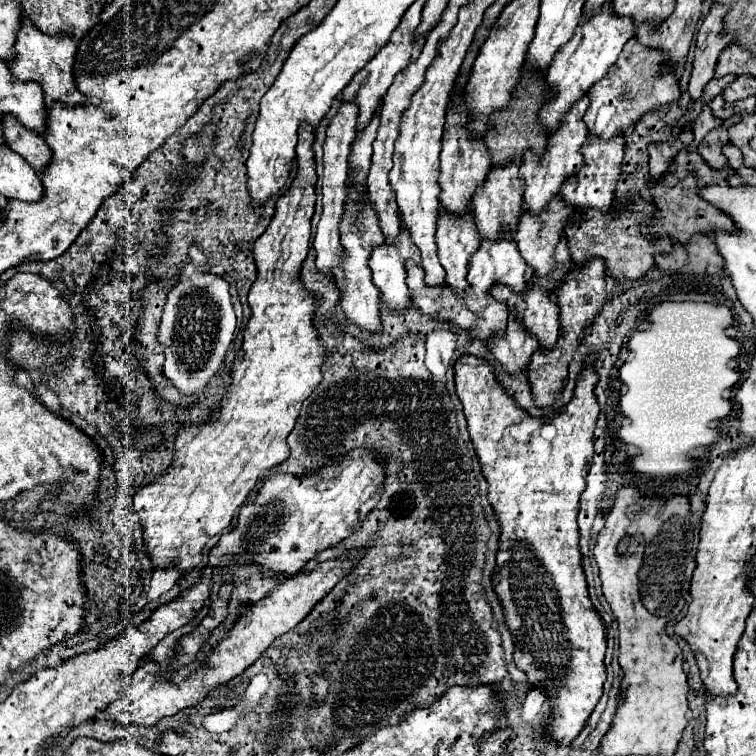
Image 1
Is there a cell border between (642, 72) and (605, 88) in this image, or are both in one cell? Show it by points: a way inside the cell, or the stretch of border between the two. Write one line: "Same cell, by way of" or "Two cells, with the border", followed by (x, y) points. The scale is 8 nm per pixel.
Same cell, by way of (628, 86)

